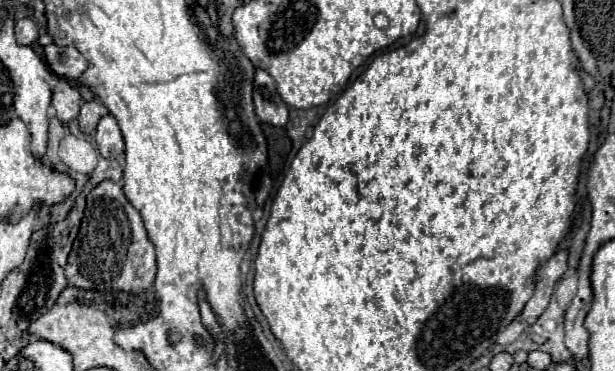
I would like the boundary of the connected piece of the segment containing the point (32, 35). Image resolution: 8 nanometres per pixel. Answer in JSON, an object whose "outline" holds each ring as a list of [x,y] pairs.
{"outline":[[[22,17],[16,21],[16,39],[20,45],[30,45],[38,39],[38,27],[32,19]]]}

